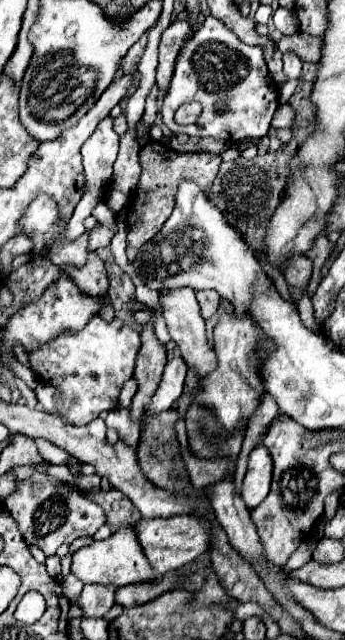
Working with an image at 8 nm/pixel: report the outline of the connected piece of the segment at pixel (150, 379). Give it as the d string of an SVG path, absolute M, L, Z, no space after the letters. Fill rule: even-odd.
M152 321L142 327L140 339L142 339L142 347L138 351L136 369L134 369L134 377L138 381L138 391L132 399L132 415L138 419L144 415L142 409L154 395L154 391L162 379L164 365L166 365L166 349L156 339Z

